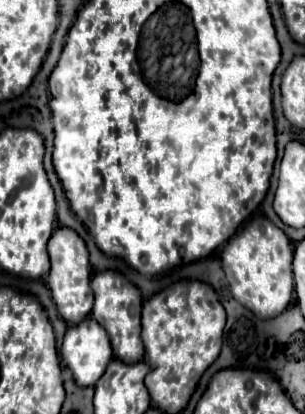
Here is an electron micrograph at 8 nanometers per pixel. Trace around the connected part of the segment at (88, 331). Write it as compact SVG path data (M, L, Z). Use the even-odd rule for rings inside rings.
M93 317L71 325L61 345L61 359L73 371L77 385L95 385L113 359L107 331Z

